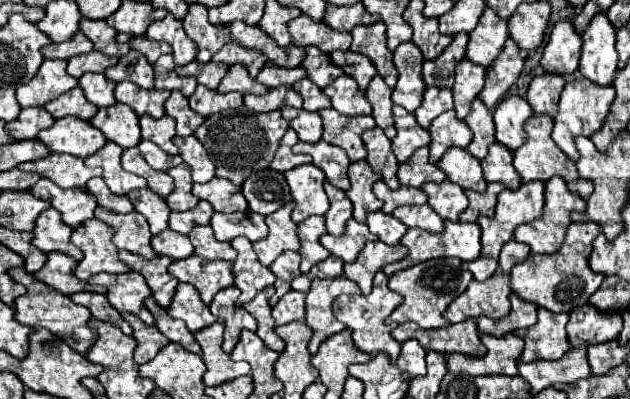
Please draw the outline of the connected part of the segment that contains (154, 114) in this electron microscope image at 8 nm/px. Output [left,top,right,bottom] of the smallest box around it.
[115,82,169,120]

